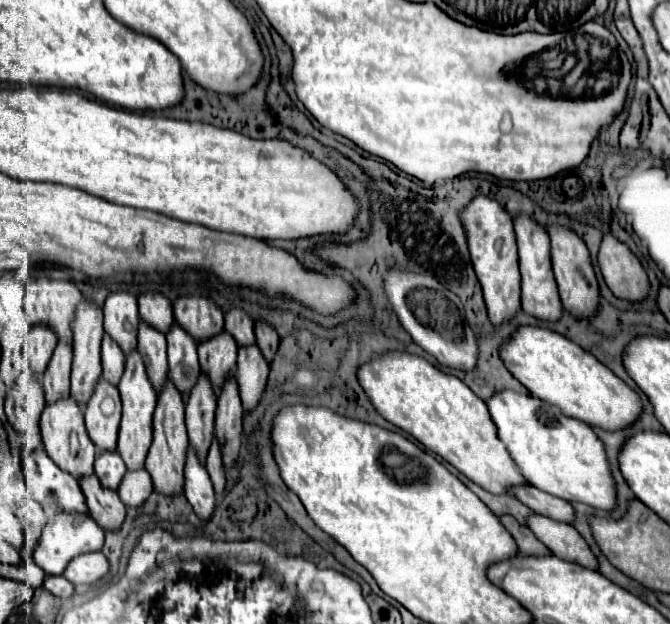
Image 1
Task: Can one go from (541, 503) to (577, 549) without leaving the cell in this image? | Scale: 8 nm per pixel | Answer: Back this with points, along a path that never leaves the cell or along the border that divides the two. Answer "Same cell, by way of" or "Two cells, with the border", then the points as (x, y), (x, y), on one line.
Two cells, with the border (536, 514), (551, 518), (552, 520), (557, 520), (558, 522), (565, 522), (566, 524), (573, 525)

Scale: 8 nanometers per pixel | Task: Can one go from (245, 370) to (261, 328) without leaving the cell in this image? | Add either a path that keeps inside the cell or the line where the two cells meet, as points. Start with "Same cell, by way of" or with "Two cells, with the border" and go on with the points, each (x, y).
Two cells, with the border (255, 345), (260, 349), (260, 352), (262, 352), (262, 356), (264, 356), (264, 358), (268, 361), (269, 365)

